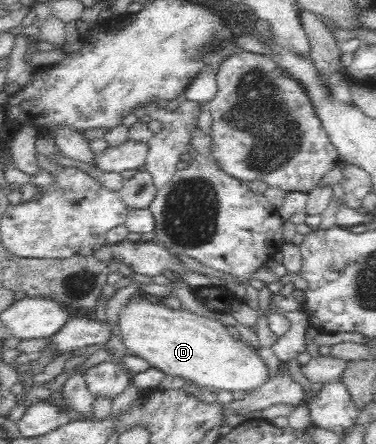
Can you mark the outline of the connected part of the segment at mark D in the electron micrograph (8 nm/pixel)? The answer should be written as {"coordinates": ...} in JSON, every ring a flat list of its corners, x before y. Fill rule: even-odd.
{"coordinates":[[141,293,129,299,119,313,119,330,127,352,145,358,162,373,195,382,195,390,243,392,261,390,270,379,265,361,240,339,231,337,228,326,181,308,170,309]]}

